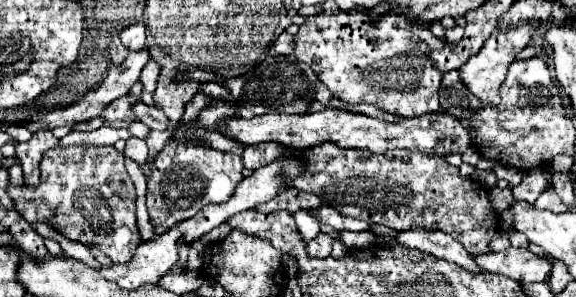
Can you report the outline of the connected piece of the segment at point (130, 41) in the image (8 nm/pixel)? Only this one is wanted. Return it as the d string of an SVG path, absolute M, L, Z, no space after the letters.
M132 24L120 32L120 40L128 50L140 50L146 42L146 32L142 24Z

